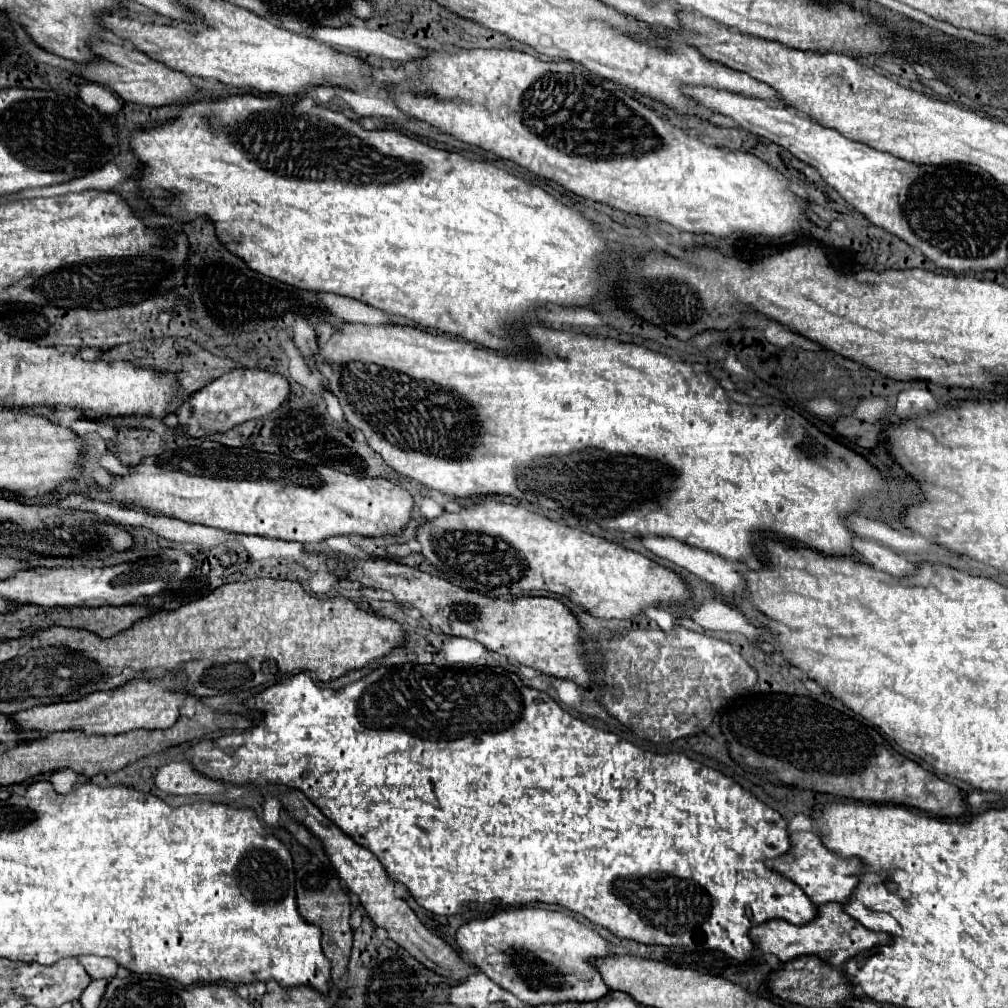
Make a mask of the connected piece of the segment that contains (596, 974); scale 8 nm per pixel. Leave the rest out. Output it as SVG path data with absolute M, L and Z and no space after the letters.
M510 909L510 911L496 911L484 919L472 919L464 923L456 933L458 947L464 955L464 961L476 965L484 971L494 983L502 989L514 993L526 1005L544 1005L544 1003L588 1003L606 997L612 989L606 987L598 967L592 963L596 959L606 959L618 955L612 943L606 941L598 931L594 931L588 923L578 921L576 917L564 911L548 911L548 909Z

